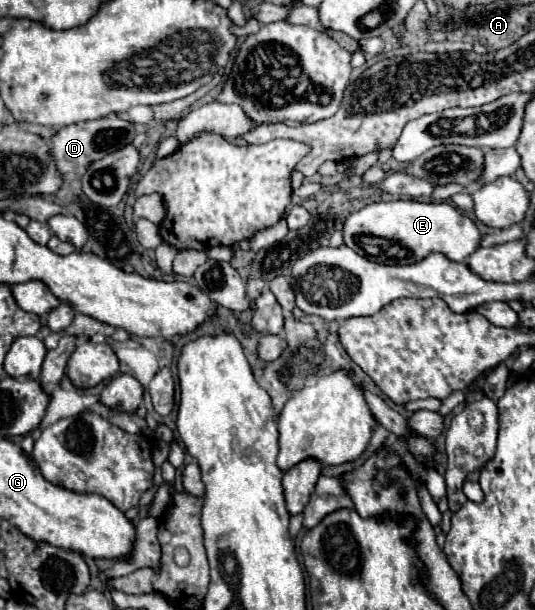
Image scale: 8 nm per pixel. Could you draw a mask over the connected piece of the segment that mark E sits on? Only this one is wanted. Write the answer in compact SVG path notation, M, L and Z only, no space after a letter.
M394 200L376 202L348 216L344 222L344 242L356 254L378 264L414 264L430 252L442 252L450 260L466 262L480 246L478 226L448 202Z

